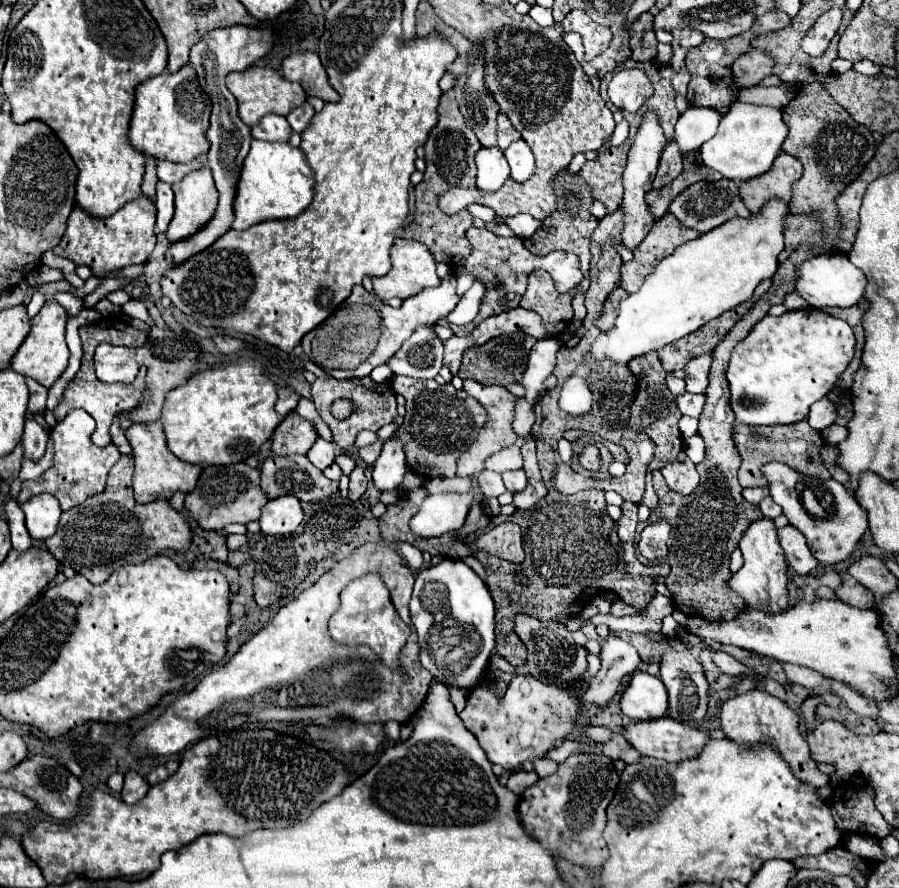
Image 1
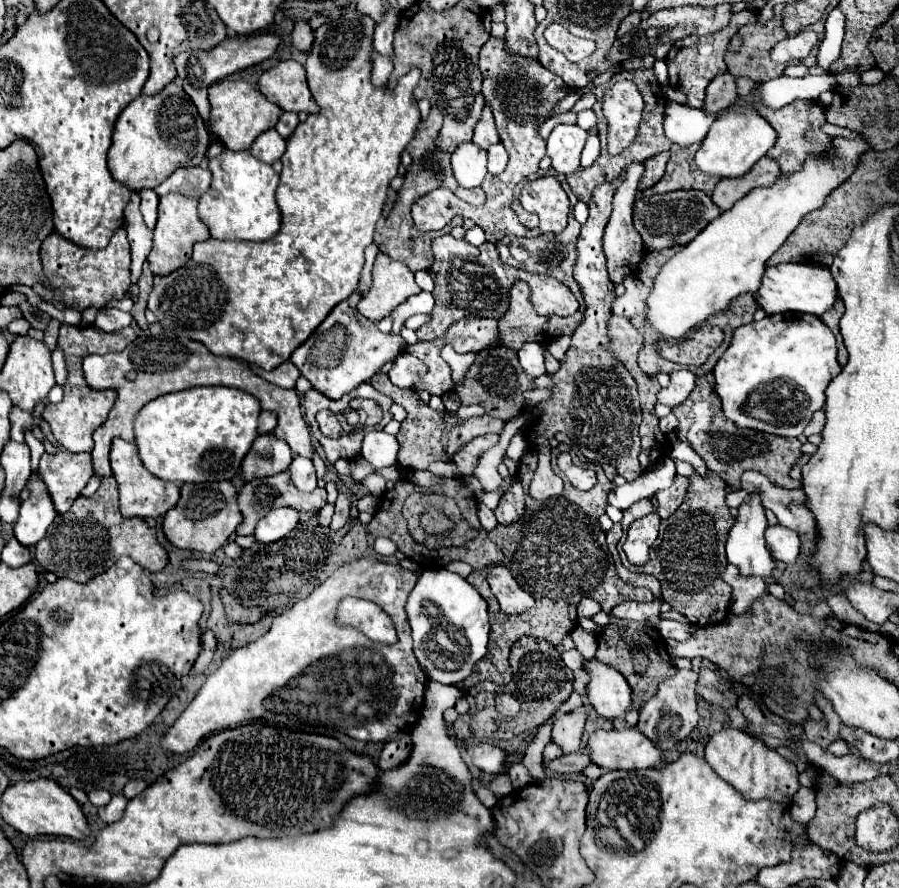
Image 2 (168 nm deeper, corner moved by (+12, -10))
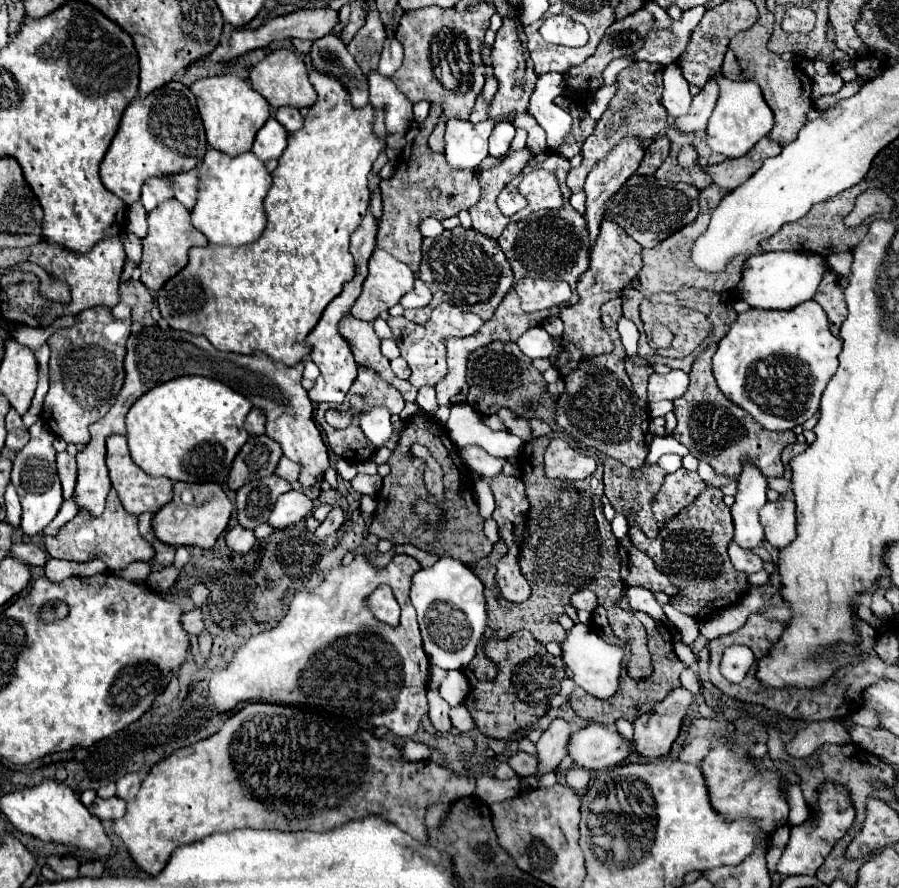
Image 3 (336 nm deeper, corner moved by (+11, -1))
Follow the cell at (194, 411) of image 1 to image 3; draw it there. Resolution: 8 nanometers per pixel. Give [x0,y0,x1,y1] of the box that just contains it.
[126,376,252,484]

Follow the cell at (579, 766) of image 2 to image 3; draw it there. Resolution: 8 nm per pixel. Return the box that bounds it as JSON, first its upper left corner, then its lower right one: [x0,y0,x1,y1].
[508,752,538,778]

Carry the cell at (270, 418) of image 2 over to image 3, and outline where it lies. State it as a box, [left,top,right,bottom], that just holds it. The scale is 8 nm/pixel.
[244,408,266,436]

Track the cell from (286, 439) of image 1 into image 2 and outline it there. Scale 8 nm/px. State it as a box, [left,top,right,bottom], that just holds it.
[241,433,293,481]

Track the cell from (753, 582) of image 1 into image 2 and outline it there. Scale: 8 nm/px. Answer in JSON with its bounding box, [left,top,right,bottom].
[725,495,775,577]

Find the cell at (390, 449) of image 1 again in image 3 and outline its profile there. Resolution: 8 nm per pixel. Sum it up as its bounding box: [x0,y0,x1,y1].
[360,406,392,448]

